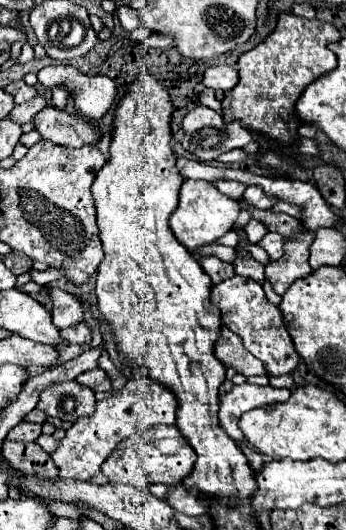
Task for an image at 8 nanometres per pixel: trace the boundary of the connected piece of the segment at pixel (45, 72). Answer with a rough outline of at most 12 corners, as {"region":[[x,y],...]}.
{"region":[[71,65],[43,67],[47,89],[67,87],[79,113],[101,119],[115,103],[109,77],[89,77]]}

